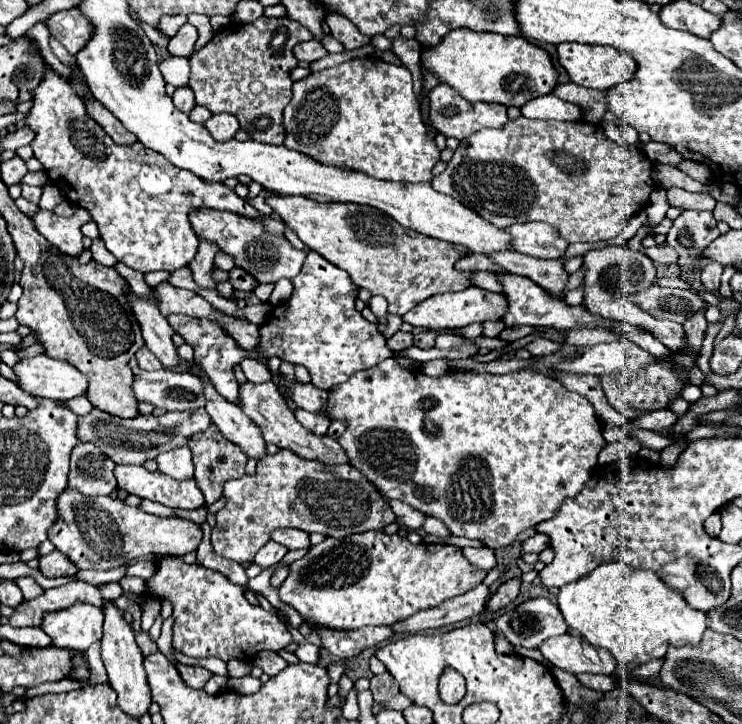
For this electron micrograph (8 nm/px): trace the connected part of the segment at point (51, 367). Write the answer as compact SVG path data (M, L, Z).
M38 355L24 359L14 367L20 387L38 399L68 401L88 391L88 379L84 373L74 369L74 365L52 359L48 355Z

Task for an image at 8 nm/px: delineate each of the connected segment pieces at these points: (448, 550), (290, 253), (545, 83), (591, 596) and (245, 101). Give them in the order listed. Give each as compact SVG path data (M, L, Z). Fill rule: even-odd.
M368 531L342 539L326 537L320 545L310 547L310 551L302 559L290 565L290 575L278 591L282 601L292 605L306 621L328 625L330 629L358 629L366 625L392 625L394 621L406 619L422 609L438 607L440 603L474 589L482 583L484 577L486 571L470 565L460 547L430 543L412 545L400 535Z
M214 209L192 211L190 223L200 239L216 243L220 251L234 257L234 265L238 269L244 269L246 273L250 273L258 283L276 283L282 277L292 279L300 273L302 263L306 259L306 253L302 249L294 249L286 237L268 233L260 221L238 215L238 213L214 211Z
M456 29L444 35L438 47L422 49L422 63L464 99L500 103L506 107L522 107L530 99L552 93L558 83L558 71L550 55L538 45L524 37L476 33L470 29Z
M604 563L596 571L568 583L558 593L558 607L572 631L578 631L590 645L608 649L619 665L646 663L666 655L668 647L698 645L708 627L706 613L694 609L684 601L682 593L664 585L664 581L650 569L636 569L626 563Z
M260 17L260 21L246 25L228 25L222 31L216 31L214 37L190 57L190 87L196 93L196 103L208 107L212 113L228 111L238 117L240 129L244 129L254 141L280 145L284 141L282 127L282 111L292 95L292 79L290 71L298 65L296 57L292 57L292 47L300 41L312 39L312 31L304 25L286 17Z

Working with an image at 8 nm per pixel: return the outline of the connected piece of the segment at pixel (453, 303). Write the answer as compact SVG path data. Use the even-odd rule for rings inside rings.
M468 287L464 291L458 291L458 293L442 293L442 295L430 297L428 301L422 301L414 309L410 309L406 315L402 315L402 321L410 323L412 327L422 327L422 329L428 329L428 331L456 329L456 327L464 327L464 325L470 325L470 323L476 323L476 321L484 323L484 321L502 319L506 309L508 309L506 297L484 291L480 287Z

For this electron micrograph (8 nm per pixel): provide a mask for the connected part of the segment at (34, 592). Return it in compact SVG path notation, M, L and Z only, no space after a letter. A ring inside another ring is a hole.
M18 577L18 579L14 579L14 583L22 589L24 599L34 599L42 593L42 587L32 577Z

